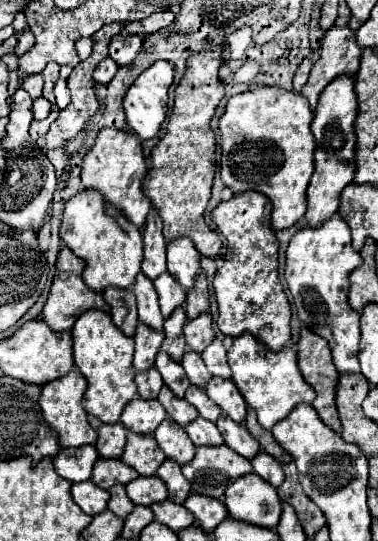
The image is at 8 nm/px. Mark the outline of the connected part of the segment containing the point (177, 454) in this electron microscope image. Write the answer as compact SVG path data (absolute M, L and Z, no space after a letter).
M164 419L160 427L154 431L154 439L158 447L176 463L186 465L194 457L194 445L190 443L190 437L186 435L184 427L174 423L172 419Z

